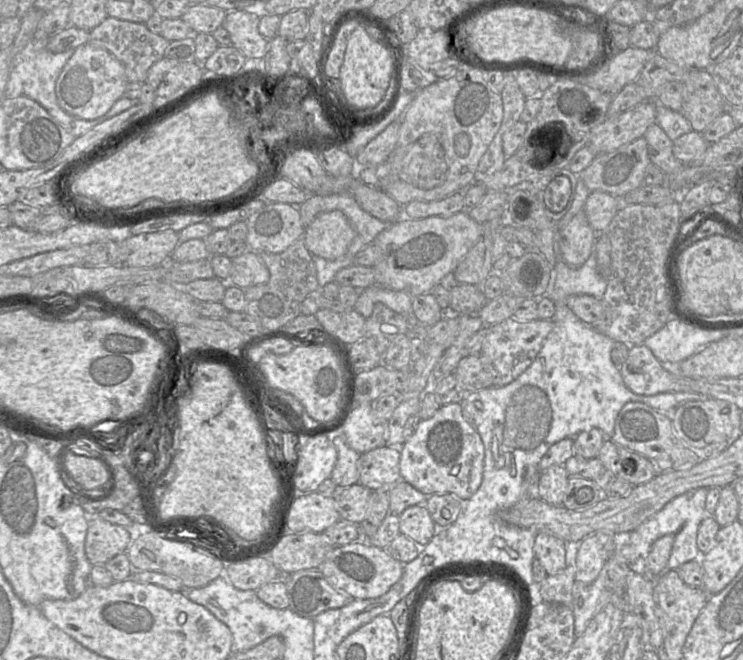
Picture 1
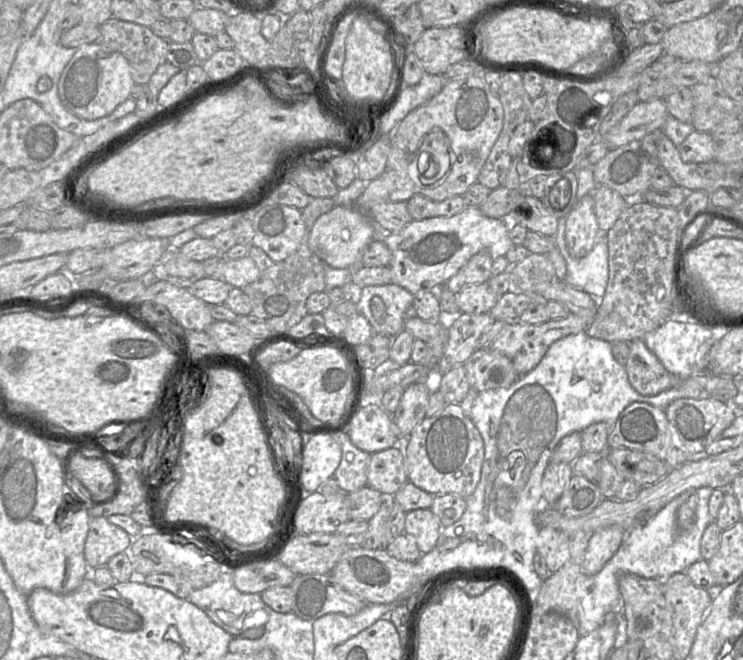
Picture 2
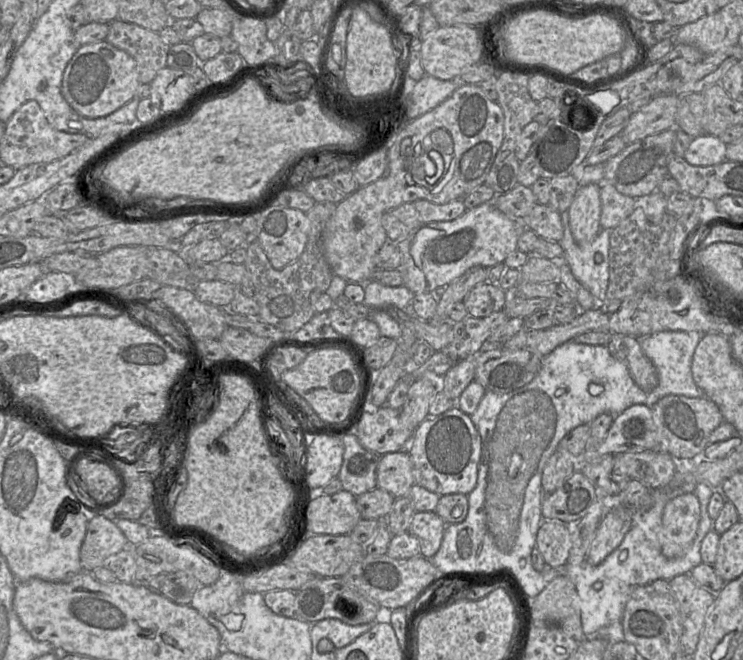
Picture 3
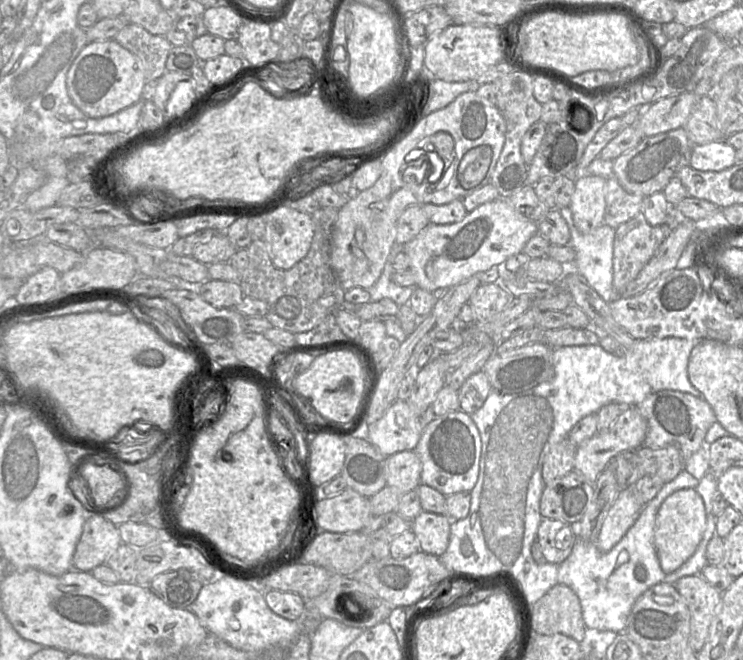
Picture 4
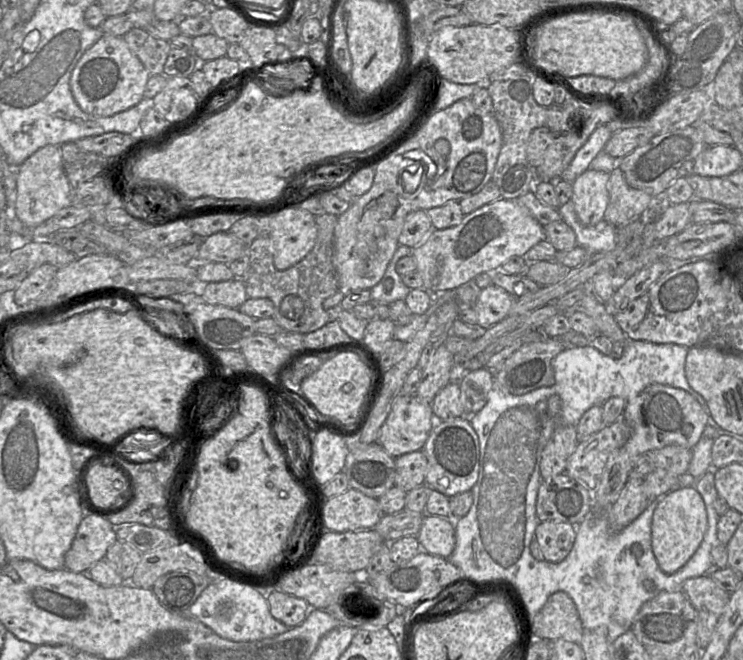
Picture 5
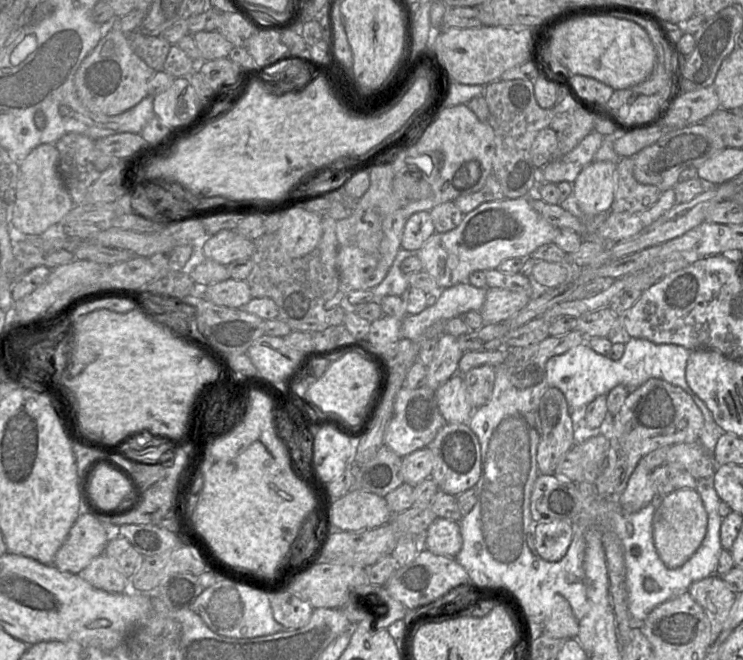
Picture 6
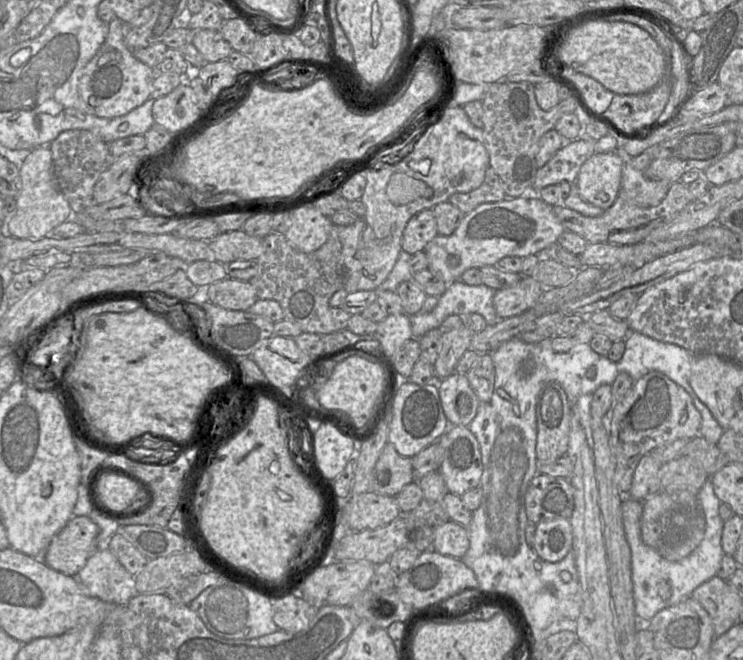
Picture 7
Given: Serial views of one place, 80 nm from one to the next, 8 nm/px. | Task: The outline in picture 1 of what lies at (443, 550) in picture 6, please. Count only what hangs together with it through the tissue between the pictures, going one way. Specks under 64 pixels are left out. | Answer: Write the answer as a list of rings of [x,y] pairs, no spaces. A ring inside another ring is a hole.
[[[424,504],[408,507],[399,516],[401,534],[424,547],[437,533],[438,527],[432,520]]]

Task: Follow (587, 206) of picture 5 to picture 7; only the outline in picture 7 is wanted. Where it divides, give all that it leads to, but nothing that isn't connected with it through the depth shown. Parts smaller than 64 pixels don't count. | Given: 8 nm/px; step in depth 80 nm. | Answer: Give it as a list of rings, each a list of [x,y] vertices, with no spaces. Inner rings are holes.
[[[595,152],[580,167],[576,185],[580,198],[603,210],[615,202],[620,193],[623,160],[617,152]]]

